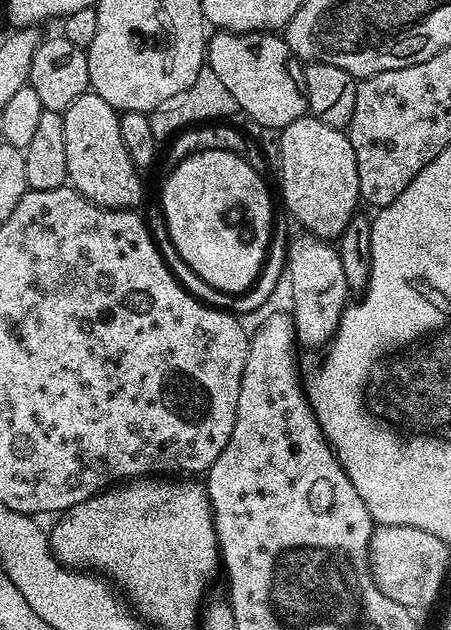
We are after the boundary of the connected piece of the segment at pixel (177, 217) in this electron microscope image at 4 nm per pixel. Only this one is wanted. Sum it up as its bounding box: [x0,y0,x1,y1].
[162,150,272,295]

